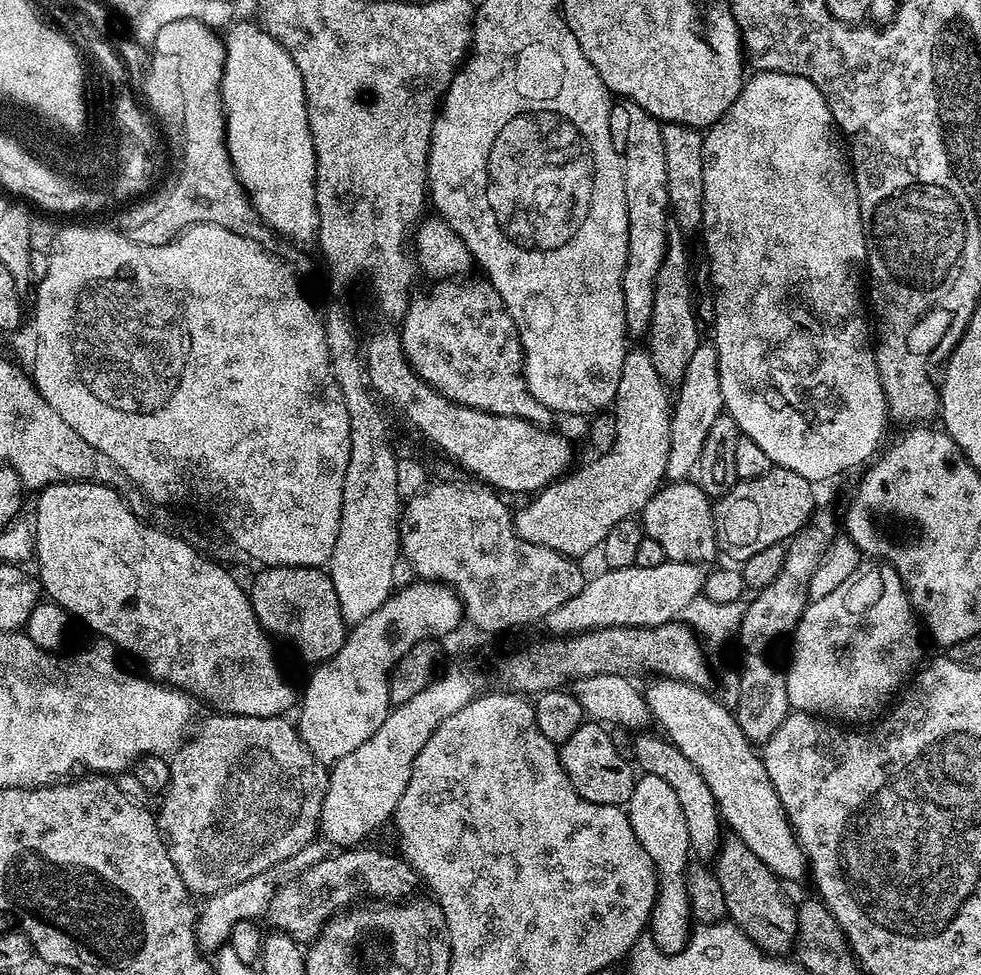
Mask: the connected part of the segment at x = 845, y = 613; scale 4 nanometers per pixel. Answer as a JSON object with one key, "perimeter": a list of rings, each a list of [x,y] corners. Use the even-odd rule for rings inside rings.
{"perimeter":[[[887,562],[859,563],[840,586],[825,597],[818,597],[809,603],[791,634],[792,657],[784,672],[789,709],[811,712],[848,726],[864,726],[875,721],[921,663],[920,632],[922,636],[921,625],[914,615],[912,601],[908,599],[908,591],[904,589],[900,575]]]}

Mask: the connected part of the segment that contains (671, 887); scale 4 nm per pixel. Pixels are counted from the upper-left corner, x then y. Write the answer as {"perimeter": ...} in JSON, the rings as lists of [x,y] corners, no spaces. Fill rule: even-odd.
{"perimeter":[[[644,774],[636,781],[626,811],[638,842],[642,842],[642,850],[650,854],[652,865],[656,867],[658,883],[656,904],[652,907],[650,921],[651,935],[656,938],[687,937],[694,928],[694,923],[692,924],[694,909],[688,900],[684,881],[684,874],[690,863],[690,834],[686,834],[686,818],[682,814],[682,806],[678,806],[678,794],[674,794],[674,790],[670,790],[670,786],[662,782],[662,778]]]}

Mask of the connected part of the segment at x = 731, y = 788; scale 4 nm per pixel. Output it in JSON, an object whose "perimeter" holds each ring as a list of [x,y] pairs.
{"perimeter":[[[656,678],[651,682],[653,684],[649,688],[643,689],[651,719],[655,723],[657,720],[660,723],[659,731],[667,736],[671,744],[678,746],[678,750],[682,750],[682,754],[686,754],[686,758],[690,758],[694,766],[698,766],[698,774],[706,778],[706,786],[710,786],[710,791],[718,802],[721,821],[727,827],[729,824],[732,827],[729,828],[731,833],[742,838],[742,842],[746,842],[746,846],[750,846],[750,850],[754,850],[754,854],[758,854],[758,858],[762,858],[762,862],[766,862],[768,869],[779,876],[781,881],[800,880],[803,876],[805,879],[809,875],[806,854],[770,782],[770,774],[766,774],[763,759],[758,755],[752,741],[746,738],[746,734],[742,734],[742,726],[738,726],[733,709],[729,705],[727,708],[726,705],[719,704],[711,696],[711,691],[697,688],[694,684],[667,678]]]}

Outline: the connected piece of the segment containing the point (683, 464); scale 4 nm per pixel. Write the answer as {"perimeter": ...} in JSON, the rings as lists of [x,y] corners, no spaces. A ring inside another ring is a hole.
{"perimeter":[[[701,342],[691,355],[685,376],[681,378],[674,392],[670,422],[670,456],[666,458],[665,472],[665,477],[669,481],[687,480],[697,471],[702,454],[702,442],[706,442],[706,434],[710,434],[710,426],[714,426],[714,418],[718,418],[723,412],[724,399],[722,382],[718,378],[716,345],[712,342],[708,344]]]}

